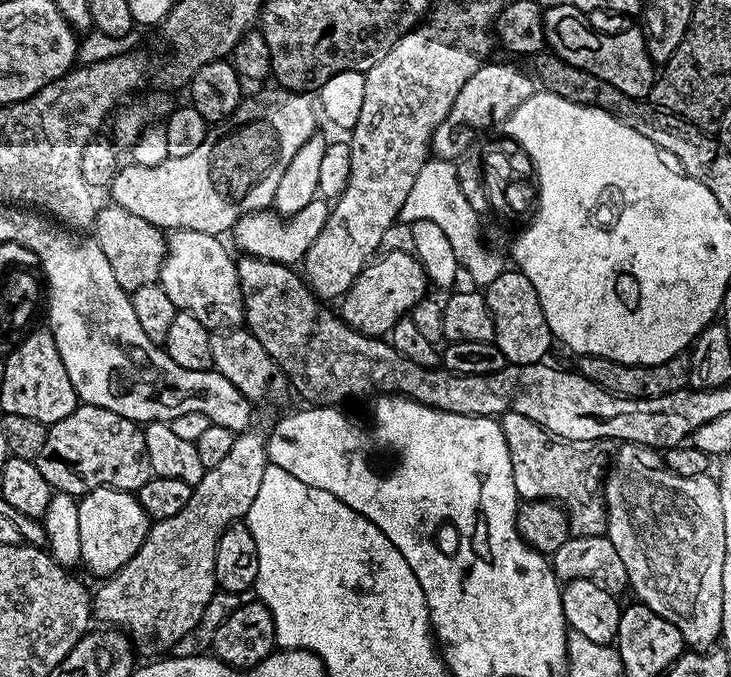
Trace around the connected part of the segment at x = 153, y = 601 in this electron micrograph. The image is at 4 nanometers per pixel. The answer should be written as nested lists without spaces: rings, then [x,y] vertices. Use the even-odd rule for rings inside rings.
[[[245,430],[239,433],[239,435],[237,435],[236,441],[234,442],[234,446],[230,446],[230,451],[226,453],[226,459],[224,459],[223,462],[218,462],[218,466],[214,466],[213,468],[207,469],[207,471],[205,471],[204,473],[204,477],[202,478],[202,482],[198,482],[197,484],[194,485],[192,489],[192,497],[190,498],[190,502],[186,502],[185,508],[180,513],[174,514],[174,518],[166,518],[165,520],[155,521],[155,523],[153,523],[151,527],[149,527],[148,533],[146,534],[146,538],[144,539],[144,541],[142,542],[142,546],[138,550],[138,554],[134,554],[134,558],[130,558],[130,562],[126,562],[126,566],[122,566],[122,570],[118,570],[116,573],[114,573],[113,576],[107,577],[107,579],[105,579],[103,583],[101,583],[104,585],[102,585],[101,588],[97,590],[97,592],[94,592],[94,595],[92,596],[93,617],[95,617],[97,621],[100,619],[101,622],[104,623],[101,625],[111,626],[113,629],[123,630],[125,633],[127,633],[127,635],[130,637],[134,645],[135,651],[139,653],[139,655],[141,652],[142,655],[148,656],[144,658],[156,658],[159,657],[161,654],[171,653],[172,647],[174,647],[175,644],[178,642],[178,638],[182,638],[182,634],[190,634],[190,630],[194,630],[194,626],[198,622],[198,618],[202,618],[202,610],[206,610],[206,606],[210,602],[210,598],[218,590],[218,585],[216,582],[216,571],[214,570],[214,558],[216,557],[216,551],[218,550],[218,542],[222,538],[222,534],[226,531],[226,529],[228,529],[228,527],[230,527],[231,524],[243,521],[245,517],[247,517],[248,511],[250,510],[250,506],[254,506],[254,498],[258,494],[258,486],[262,486],[262,474],[266,474],[266,466],[269,464],[268,445],[266,443],[265,433],[262,434],[260,432],[252,432],[252,431],[253,430]]]

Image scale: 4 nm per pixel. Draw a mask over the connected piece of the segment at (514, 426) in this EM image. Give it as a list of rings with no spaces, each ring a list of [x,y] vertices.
[[[507,412],[499,417],[500,426],[506,438],[508,447],[508,466],[510,475],[514,478],[516,495],[521,501],[554,500],[568,513],[568,530],[574,536],[603,536],[608,531],[608,509],[604,502],[602,489],[606,469],[610,464],[610,452],[599,440],[561,440],[552,436],[542,426],[530,422],[526,414]]]

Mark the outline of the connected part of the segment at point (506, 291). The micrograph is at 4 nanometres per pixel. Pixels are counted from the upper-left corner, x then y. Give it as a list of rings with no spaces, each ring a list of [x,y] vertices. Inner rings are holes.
[[[519,270],[511,271],[498,273],[486,284],[488,309],[494,318],[496,331],[494,342],[509,364],[539,364],[547,357],[544,355],[551,350],[552,344],[554,345],[554,337],[546,322],[538,290],[534,290],[534,282],[530,282],[530,278],[526,278],[526,274]]]

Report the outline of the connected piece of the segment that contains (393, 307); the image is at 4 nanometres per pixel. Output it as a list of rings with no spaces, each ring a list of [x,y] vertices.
[[[413,253],[383,254],[373,259],[358,274],[352,289],[339,305],[339,315],[345,324],[363,332],[365,336],[387,337],[394,325],[405,319],[414,305],[425,299],[424,280],[426,284],[424,266]]]

